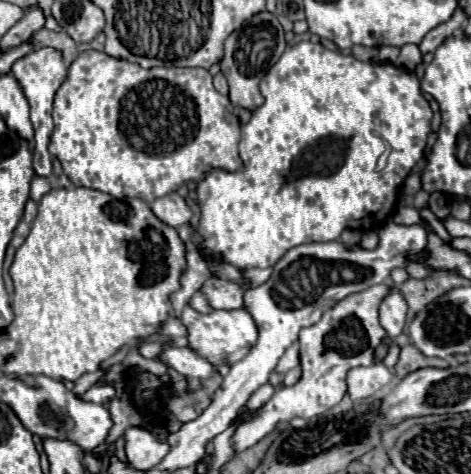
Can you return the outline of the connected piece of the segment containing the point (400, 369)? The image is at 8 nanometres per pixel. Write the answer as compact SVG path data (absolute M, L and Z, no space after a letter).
M406 345L400 349L400 359L396 363L396 377L402 379L408 373L422 369L422 367L448 367L448 363L444 359L438 357L426 357L420 351L416 351L414 345Z

